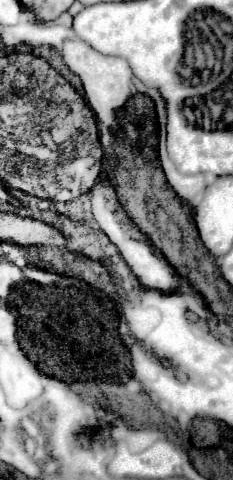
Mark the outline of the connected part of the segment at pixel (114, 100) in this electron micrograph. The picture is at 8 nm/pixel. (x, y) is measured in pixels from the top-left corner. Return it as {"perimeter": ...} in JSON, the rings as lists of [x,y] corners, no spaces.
{"perimeter":[[[68,39],[62,45],[60,51],[64,65],[80,77],[82,87],[84,87],[84,99],[90,105],[90,109],[96,113],[96,117],[104,123],[104,127],[116,131],[118,129],[118,119],[116,119],[116,111],[126,103],[126,99],[130,95],[136,93],[136,87],[132,83],[132,71],[128,67],[128,63],[122,57],[110,57],[110,55],[102,55],[96,49],[92,49],[88,43],[80,41],[80,39]]]}

